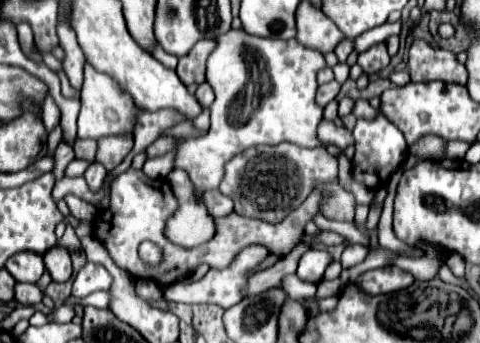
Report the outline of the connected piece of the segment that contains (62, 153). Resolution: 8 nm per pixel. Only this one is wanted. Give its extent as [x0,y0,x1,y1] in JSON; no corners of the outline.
[53,139,75,179]

